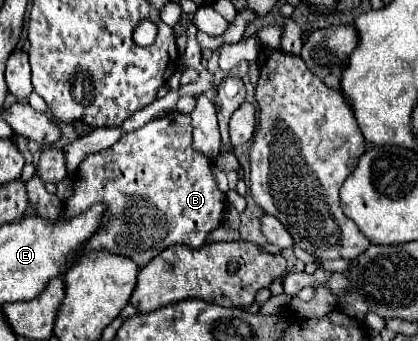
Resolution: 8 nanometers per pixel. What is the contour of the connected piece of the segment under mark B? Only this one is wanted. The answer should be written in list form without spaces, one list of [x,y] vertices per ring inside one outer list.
[[[173,112],[173,116],[155,118],[143,128],[123,134],[123,138],[111,148],[85,158],[77,170],[73,194],[63,202],[61,218],[69,220],[79,216],[95,204],[105,204],[105,212],[101,228],[79,248],[79,254],[107,250],[111,254],[127,256],[137,262],[139,268],[143,268],[169,246],[185,244],[191,248],[201,248],[209,232],[221,226],[225,212],[225,194],[217,188],[209,166],[211,160],[191,146],[191,118],[179,112]]]

